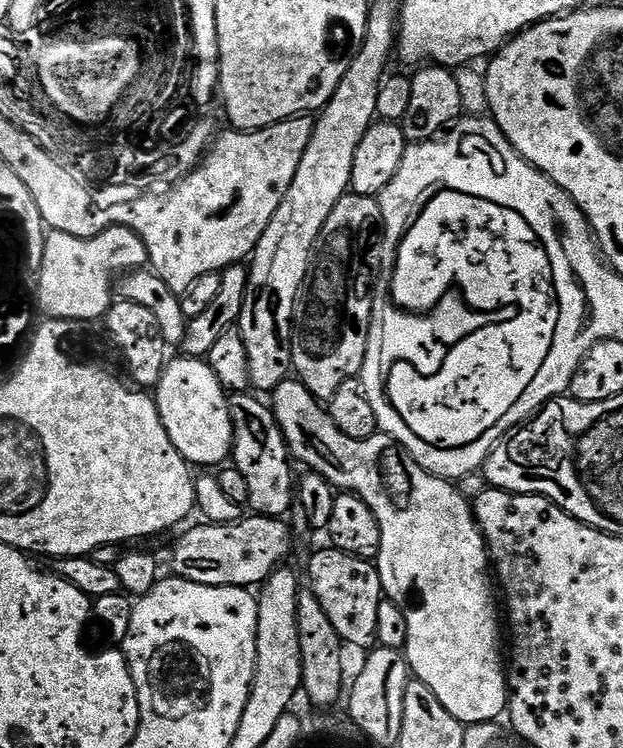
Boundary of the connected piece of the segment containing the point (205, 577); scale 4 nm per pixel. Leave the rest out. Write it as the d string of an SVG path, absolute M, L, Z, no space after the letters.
M255 514L245 515L243 518L231 523L231 524L210 524L207 522L200 522L197 528L192 528L189 532L181 531L179 533L180 541L172 548L172 569L170 569L171 575L182 576L185 580L190 582L198 582L202 586L238 586L239 588L251 589L252 584L255 586L263 585L264 581L268 579L271 572L275 572L277 568L281 567L285 563L284 560L288 556L288 551L292 548L292 536L294 537L294 532L291 527L288 528L284 525L285 521L283 519L274 516L258 516Z

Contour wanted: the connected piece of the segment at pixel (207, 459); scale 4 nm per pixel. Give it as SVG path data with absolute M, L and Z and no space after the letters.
M169 359L164 365L162 378L154 389L156 409L178 454L182 454L189 465L201 464L204 467L201 469L212 470L223 465L232 454L234 430L228 409L230 396L218 382L214 370L210 370L207 359L179 359Z

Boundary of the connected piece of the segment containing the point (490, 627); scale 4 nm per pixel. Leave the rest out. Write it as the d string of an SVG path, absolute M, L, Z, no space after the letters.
M295 378L283 380L283 382L274 389L270 394L270 407L278 426L284 435L284 441L288 443L288 451L291 459L297 465L305 464L303 467L309 472L317 472L326 482L330 482L333 488L341 493L357 496L366 502L366 506L370 506L370 510L374 514L374 518L378 518L378 526L380 527L380 553L376 555L374 561L376 568L380 571L380 581L384 587L384 596L391 600L392 603L398 606L398 610L402 610L402 614L406 617L406 646L402 649L411 672L411 675L417 680L421 680L426 686L430 686L430 690L434 690L434 698L438 698L438 702L442 702L442 706L446 706L446 710L450 710L450 714L455 720L459 720L465 726L473 724L491 724L499 721L505 715L508 705L508 682L506 671L505 657L500 657L500 628L502 632L502 616L496 613L496 600L492 597L492 588L488 585L488 576L490 580L490 557L488 555L488 546L484 543L484 535L480 533L480 528L476 525L476 513L470 500L467 500L462 493L459 492L457 485L451 480L444 480L440 476L435 476L426 471L422 466L418 466L418 462L414 462L414 458L409 456L395 440L392 440L386 435L377 434L366 438L365 440L355 440L354 438L346 438L346 434L342 434L342 430L338 430L338 426L334 426L334 422L328 417L327 411L322 407L321 401L313 398L306 390L306 386L301 384Z

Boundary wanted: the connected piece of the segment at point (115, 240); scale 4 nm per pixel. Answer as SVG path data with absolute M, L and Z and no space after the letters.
M107 228L88 240L49 231L45 235L45 253L37 282L39 311L54 320L99 321L114 303L114 281L147 264L146 246L129 228Z

